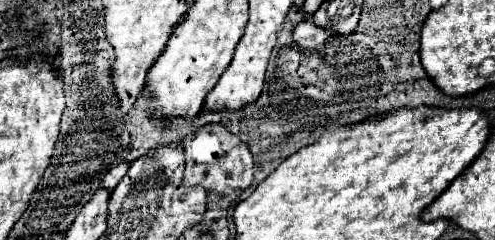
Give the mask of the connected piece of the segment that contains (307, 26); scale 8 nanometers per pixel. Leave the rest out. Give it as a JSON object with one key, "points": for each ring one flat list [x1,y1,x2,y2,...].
{"points":[[311,20,301,22,299,26,295,26,293,30,293,40,301,46,301,48,315,48,319,44,323,44,327,38,331,38,333,32,315,26]]}

